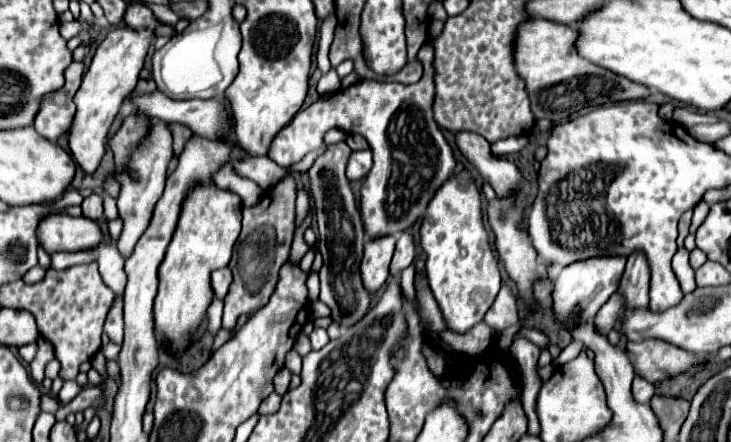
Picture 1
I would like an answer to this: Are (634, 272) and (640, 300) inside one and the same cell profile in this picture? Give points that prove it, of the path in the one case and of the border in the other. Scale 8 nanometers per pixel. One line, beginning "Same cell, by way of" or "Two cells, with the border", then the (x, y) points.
Same cell, by way of (640, 267), (643, 276)

